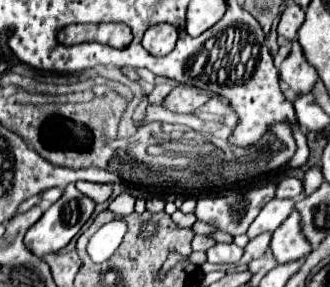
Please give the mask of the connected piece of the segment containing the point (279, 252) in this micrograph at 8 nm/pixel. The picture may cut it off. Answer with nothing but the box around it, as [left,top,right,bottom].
[271,211,311,263]

